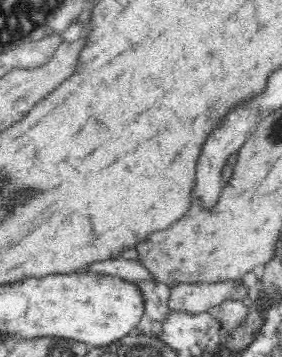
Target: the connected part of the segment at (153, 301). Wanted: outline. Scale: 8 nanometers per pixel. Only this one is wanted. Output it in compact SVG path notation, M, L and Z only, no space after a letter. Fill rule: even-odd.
M136 279L131 283L139 291L143 313L149 315L153 321L163 324L171 313L167 308L169 288L162 283L148 281L148 279Z

